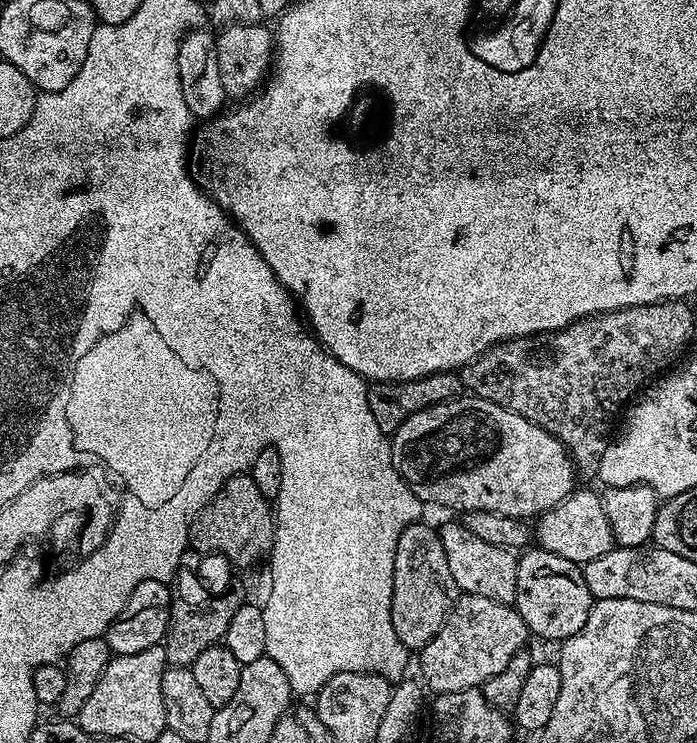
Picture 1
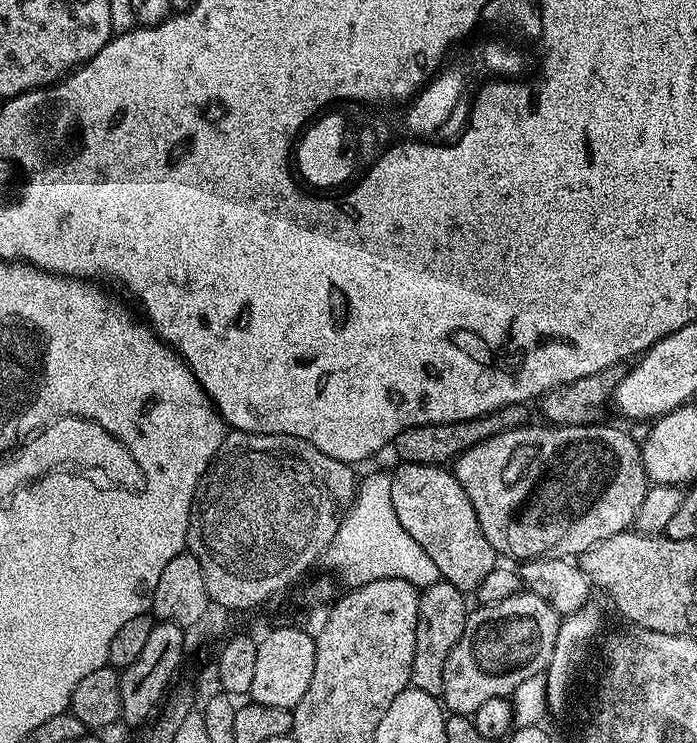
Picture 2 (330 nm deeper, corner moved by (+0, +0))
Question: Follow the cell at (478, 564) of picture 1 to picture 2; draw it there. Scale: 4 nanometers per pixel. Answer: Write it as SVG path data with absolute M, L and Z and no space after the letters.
M397 463L396 472L391 473L392 485L390 498L394 502L394 514L398 514L398 522L402 522L402 530L418 542L420 551L434 562L437 573L449 584L465 594L475 593L476 587L490 574L490 570L498 567L498 554L486 542L486 534L482 534L482 526L478 526L478 518L474 514L474 506L470 506L470 498L466 498L466 490L458 482L458 478L447 467L439 464L406 464Z

